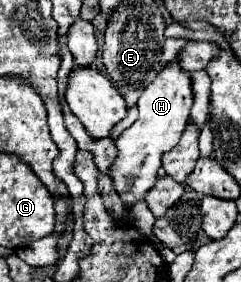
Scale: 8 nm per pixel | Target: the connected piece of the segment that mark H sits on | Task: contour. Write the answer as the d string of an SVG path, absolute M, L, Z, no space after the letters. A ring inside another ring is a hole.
M173 60L157 74L155 82L143 90L137 106L139 106L139 118L131 128L123 130L121 136L115 140L117 158L113 160L109 170L115 192L119 194L125 208L133 208L137 202L145 200L147 192L153 188L157 180L157 172L161 168L161 156L179 142L189 122L189 112L193 106L189 72L181 70L179 62Z

